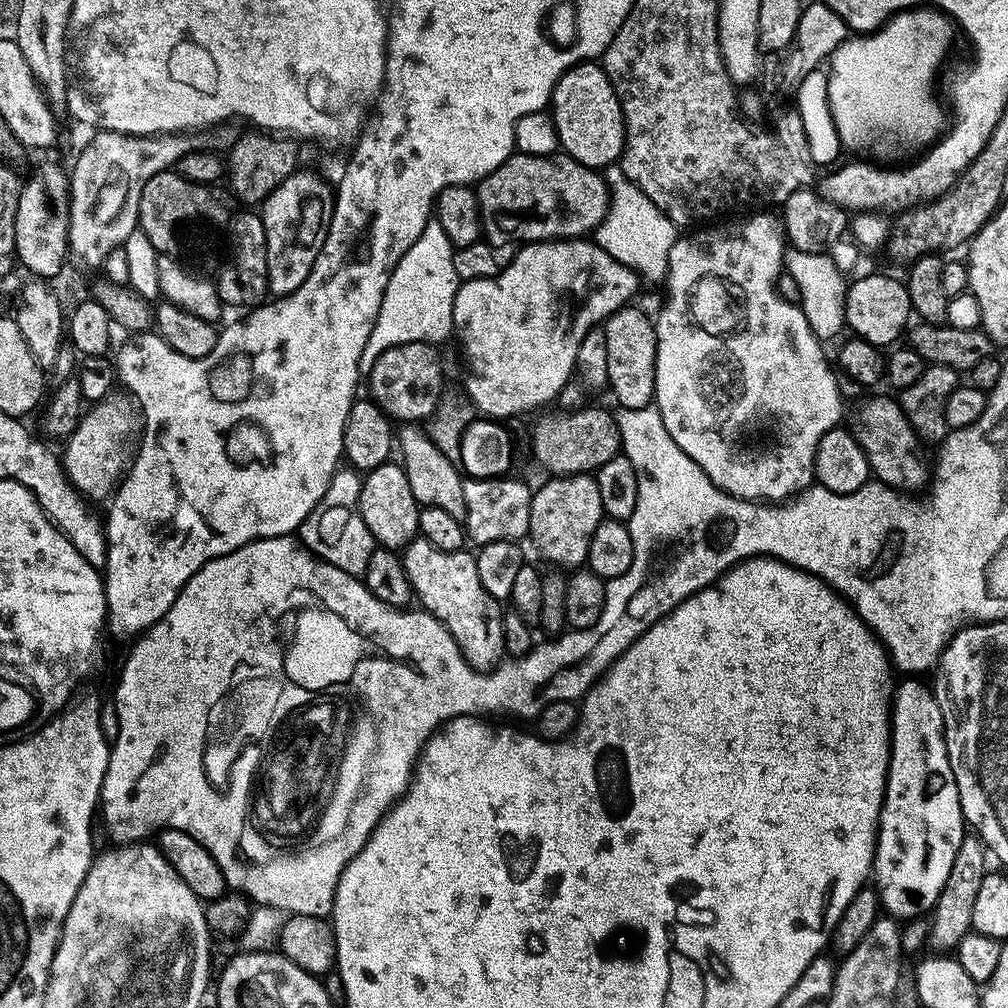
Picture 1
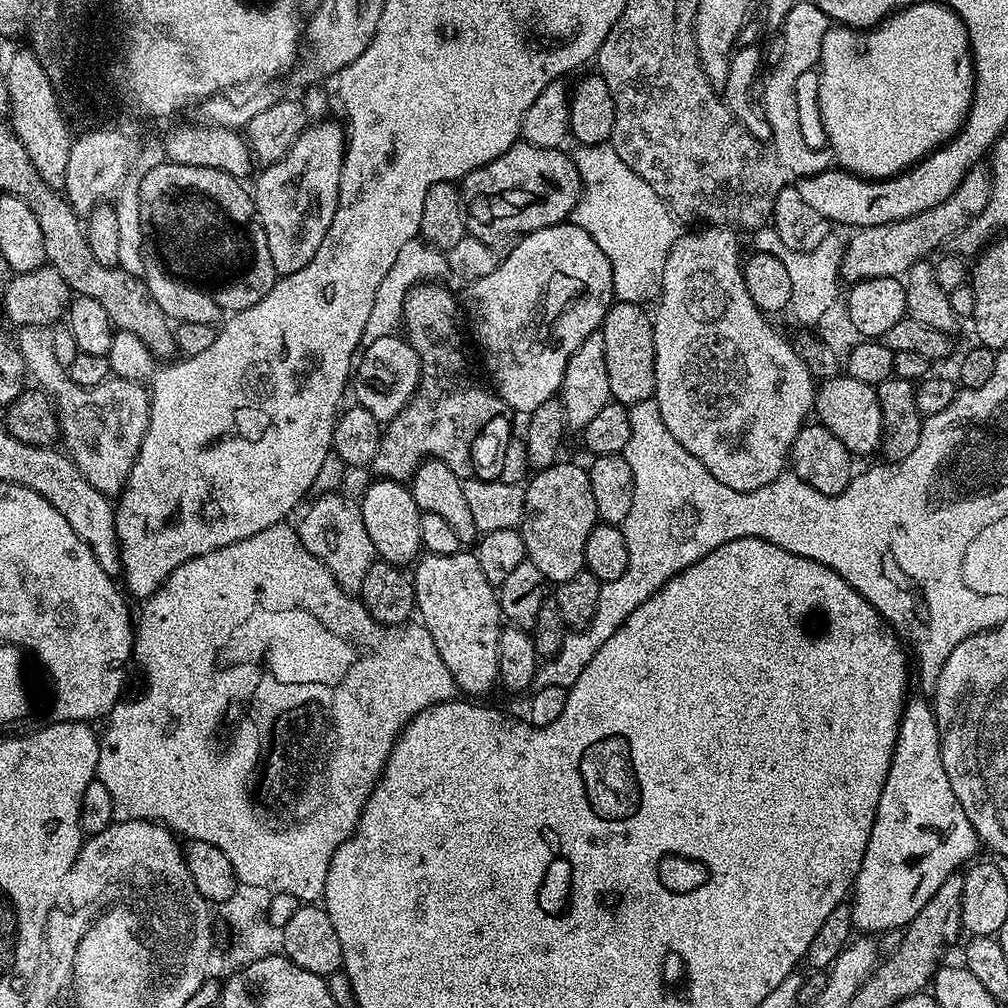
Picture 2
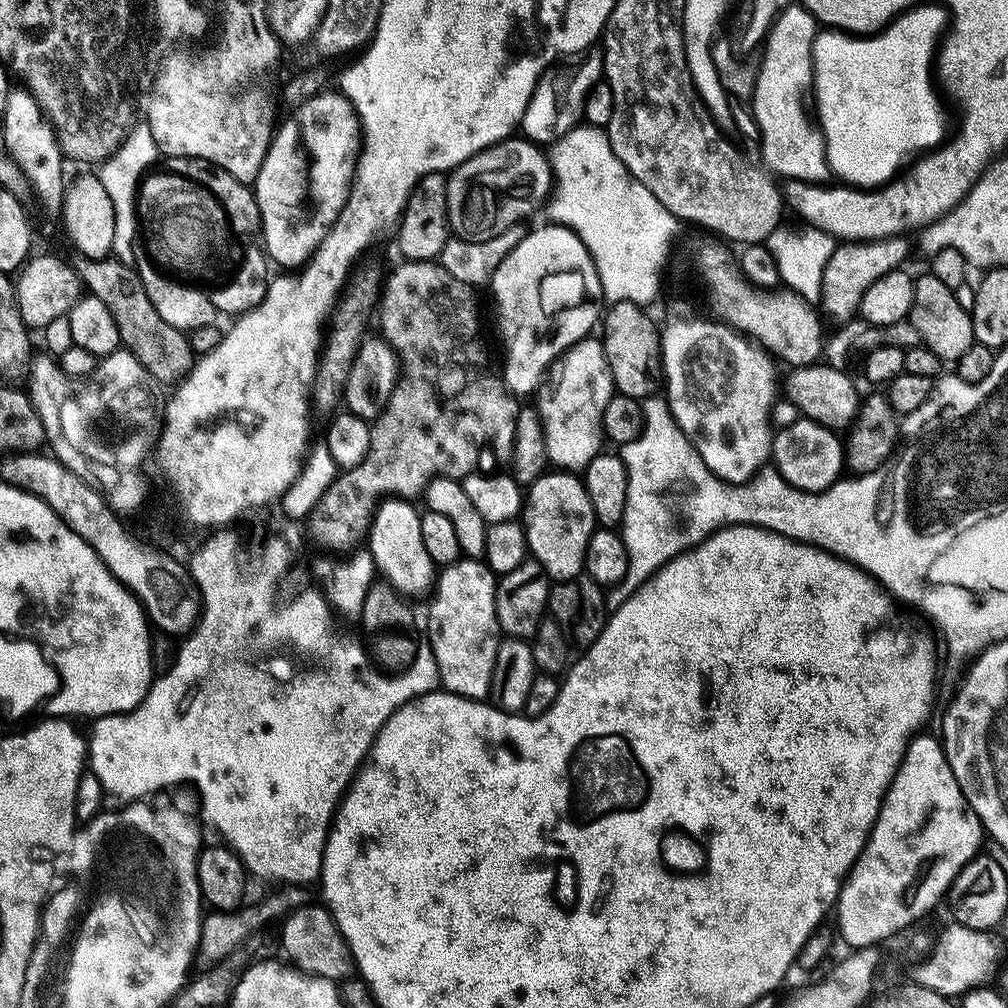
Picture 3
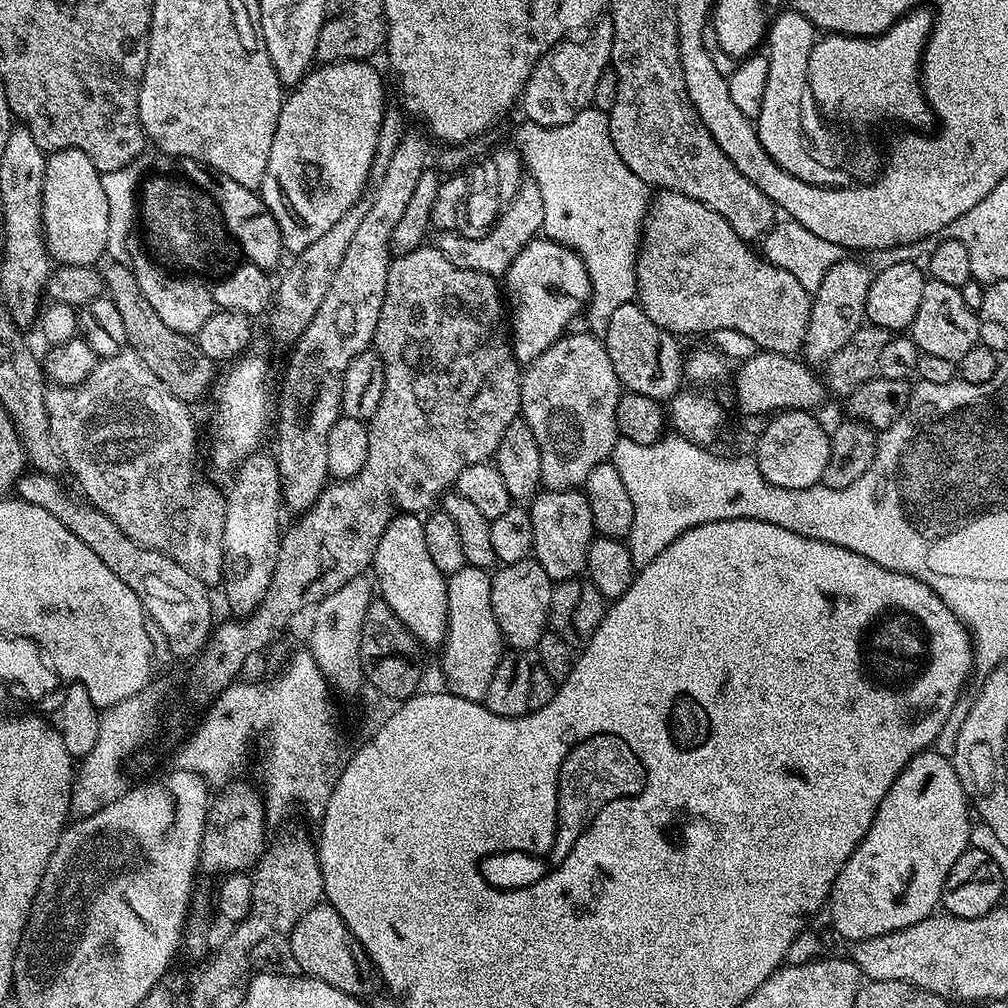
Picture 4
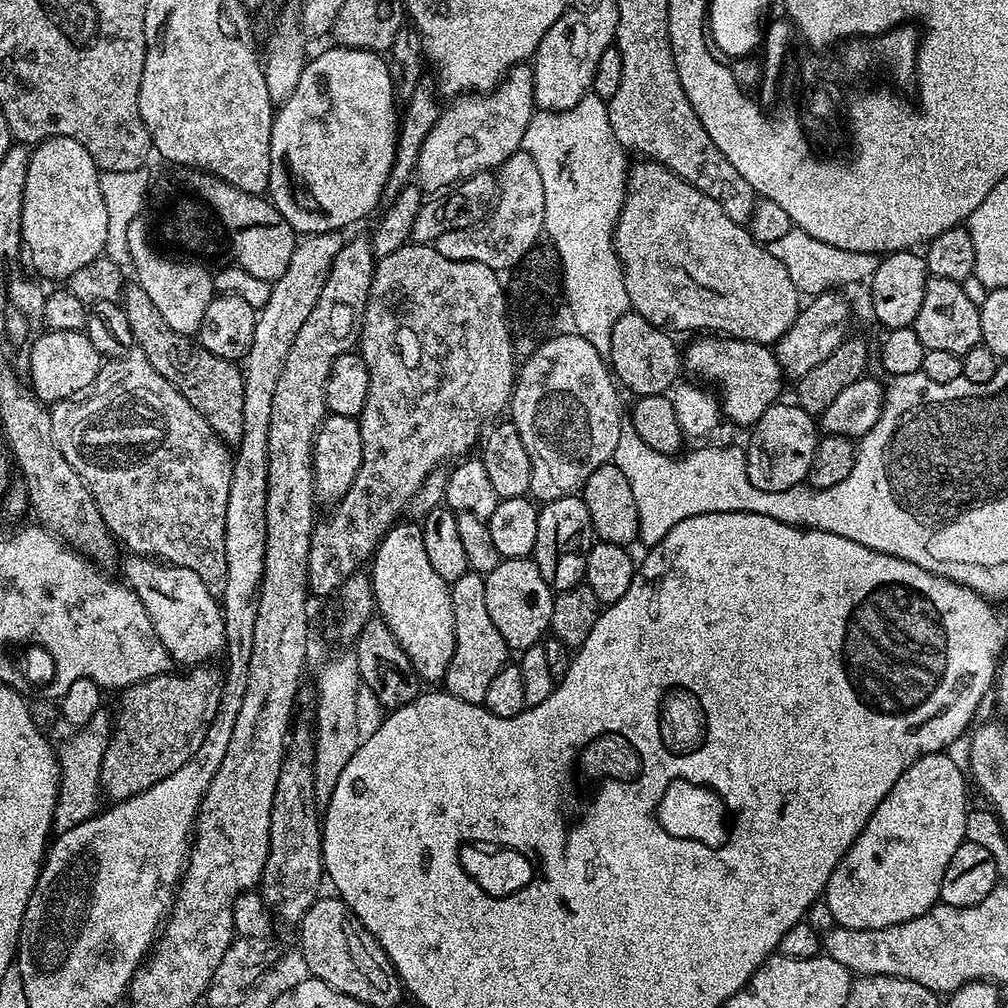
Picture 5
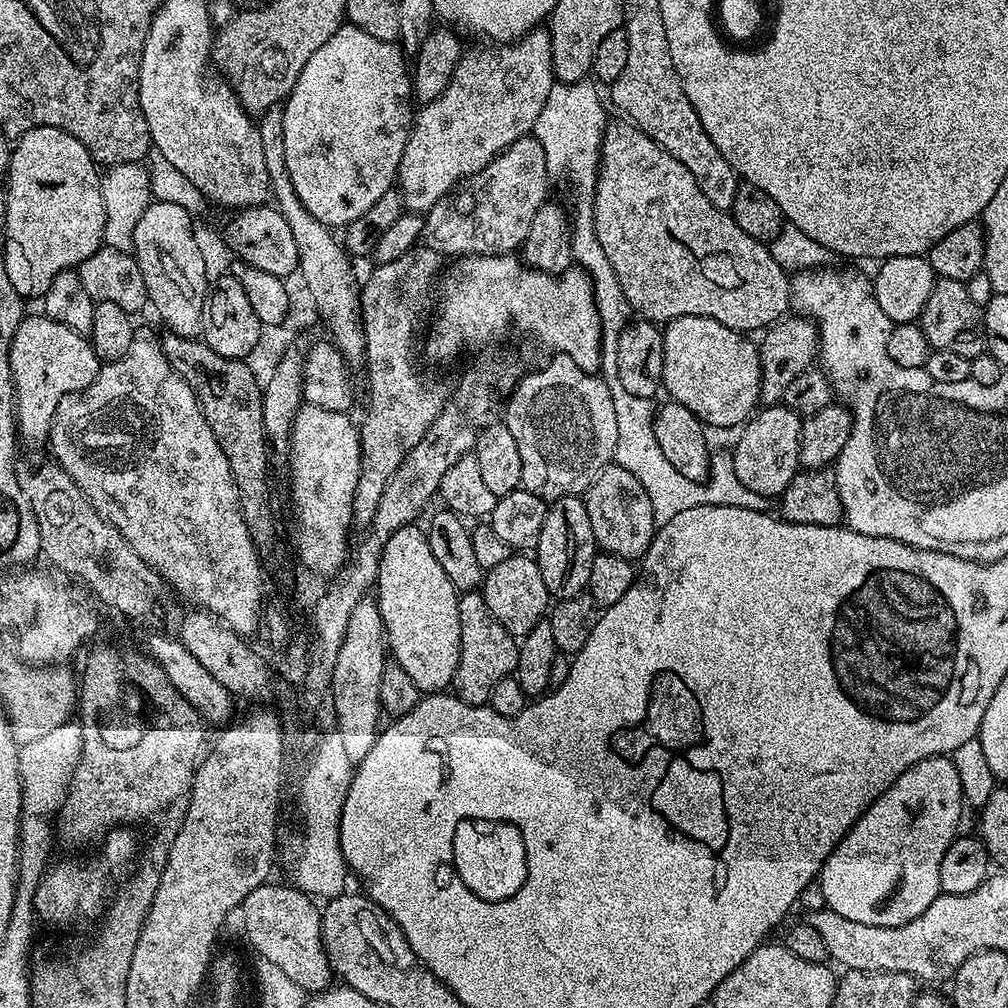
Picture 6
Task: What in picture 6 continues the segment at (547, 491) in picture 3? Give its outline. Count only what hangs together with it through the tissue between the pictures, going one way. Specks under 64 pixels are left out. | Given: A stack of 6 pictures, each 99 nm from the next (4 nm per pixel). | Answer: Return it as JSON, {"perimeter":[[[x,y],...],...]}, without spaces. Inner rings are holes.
{"perimeter":[[[558,496],[548,504],[546,522],[542,522],[542,534],[538,534],[538,542],[534,549],[534,559],[542,570],[542,582],[546,582],[546,590],[553,601],[581,595],[588,587],[590,578],[590,562],[598,555],[594,530],[590,530],[590,514],[586,514],[586,506],[580,496]]]}

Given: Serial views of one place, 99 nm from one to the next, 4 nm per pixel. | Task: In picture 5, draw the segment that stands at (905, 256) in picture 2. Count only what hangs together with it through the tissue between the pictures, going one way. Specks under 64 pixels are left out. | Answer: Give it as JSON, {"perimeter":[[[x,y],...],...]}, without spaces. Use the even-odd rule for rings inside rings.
{"perimeter":[[[833,290],[813,295],[796,315],[794,326],[790,326],[790,330],[786,330],[786,334],[776,341],[776,361],[785,377],[799,378],[810,374],[810,370],[814,370],[818,362],[826,362],[826,358],[830,358],[830,354],[834,354],[834,350],[838,350],[840,343],[849,335],[848,300],[843,294],[843,291]]]}

